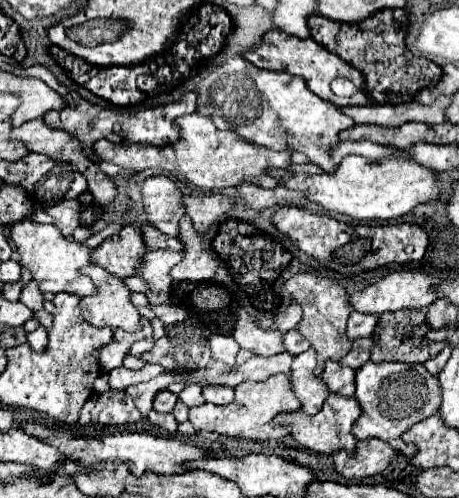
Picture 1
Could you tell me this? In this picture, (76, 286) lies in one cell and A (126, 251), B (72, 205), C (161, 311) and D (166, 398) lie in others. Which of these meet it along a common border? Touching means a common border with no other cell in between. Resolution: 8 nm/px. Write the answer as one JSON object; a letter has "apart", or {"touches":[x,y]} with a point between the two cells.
{"A":{"touches":[91,256]},"B":{"touches":[59,230]},"C":"apart","D":"apart"}

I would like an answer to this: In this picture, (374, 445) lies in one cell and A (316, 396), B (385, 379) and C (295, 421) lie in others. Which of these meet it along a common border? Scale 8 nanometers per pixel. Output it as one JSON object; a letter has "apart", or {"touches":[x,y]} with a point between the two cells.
{"A":"apart","B":{"touches":[381,440]},"C":{"touches":[348,450]}}

